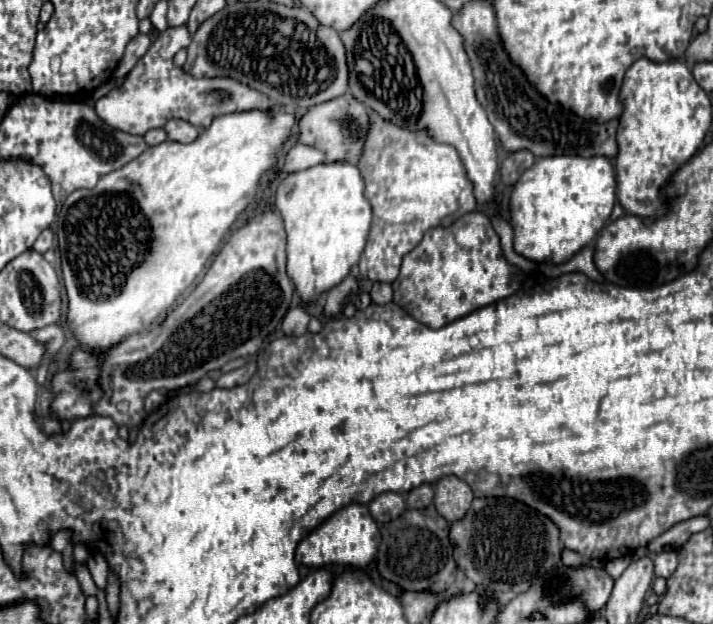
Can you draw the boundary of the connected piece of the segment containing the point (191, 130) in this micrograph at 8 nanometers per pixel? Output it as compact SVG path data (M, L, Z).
M183 119L167 121L165 131L167 131L167 139L177 141L177 143L193 143L193 139L197 139L199 135L199 129Z

